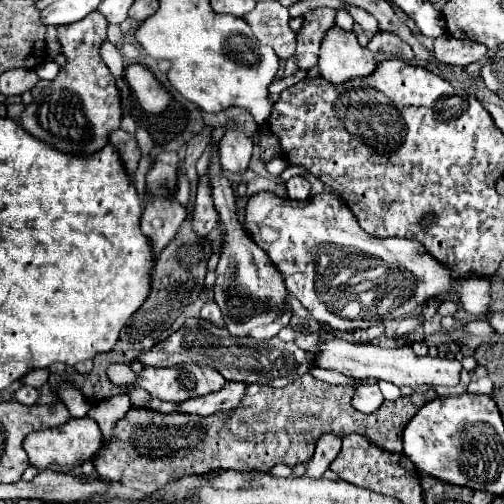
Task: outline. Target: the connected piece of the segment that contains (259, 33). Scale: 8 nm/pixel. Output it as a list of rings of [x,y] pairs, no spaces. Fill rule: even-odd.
[[[257,3],[245,21],[253,29],[253,35],[271,45],[279,59],[289,59],[295,53],[295,33],[289,29],[289,11],[281,3]]]

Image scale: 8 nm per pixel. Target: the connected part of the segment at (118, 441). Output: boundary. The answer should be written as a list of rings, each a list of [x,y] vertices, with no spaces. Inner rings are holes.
[[[303,375],[295,383],[281,387],[281,389],[273,389],[269,385],[259,385],[259,383],[249,385],[241,405],[235,411],[215,413],[211,417],[187,415],[187,413],[165,415],[165,413],[159,413],[149,407],[131,407],[127,411],[127,415],[115,423],[113,437],[101,445],[101,449],[93,457],[93,465],[95,465],[95,471],[103,479],[119,481],[123,485],[131,483],[131,487],[135,487],[139,497],[143,497],[143,495],[151,495],[155,489],[159,489],[165,483],[179,479],[183,475],[193,475],[193,473],[207,475],[207,473],[217,473],[217,471],[225,471],[225,469],[269,471],[277,463],[285,463],[289,467],[293,467],[297,463],[305,463],[311,459],[319,435],[327,433],[327,431],[333,431],[341,437],[349,435],[349,433],[361,433],[377,447],[383,447],[385,451],[391,451],[391,453],[401,453],[403,451],[401,435],[403,435],[405,425],[411,421],[415,411],[419,411],[423,407],[423,403],[427,403],[429,399],[433,399],[437,395],[433,389],[425,391],[425,393],[415,391],[411,395],[399,397],[397,401],[385,401],[379,411],[365,415],[365,413],[359,413],[351,407],[353,393],[355,393],[355,389],[351,385],[329,385],[325,381],[313,379],[311,375]]]

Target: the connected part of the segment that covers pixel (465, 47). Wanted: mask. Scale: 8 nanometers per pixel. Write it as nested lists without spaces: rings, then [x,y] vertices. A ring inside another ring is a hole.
[[[444,33],[435,39],[433,51],[435,58],[441,63],[467,67],[469,63],[475,63],[485,57],[487,47],[475,41],[455,41],[449,33]]]

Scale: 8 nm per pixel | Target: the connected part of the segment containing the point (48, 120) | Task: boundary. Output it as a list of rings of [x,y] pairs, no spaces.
[[[91,13],[77,23],[59,27],[57,31],[67,65],[39,91],[33,103],[25,107],[21,113],[21,127],[57,151],[93,155],[105,147],[111,131],[119,129],[119,121],[123,117],[119,89],[99,53],[107,39],[107,21],[101,13]]]

